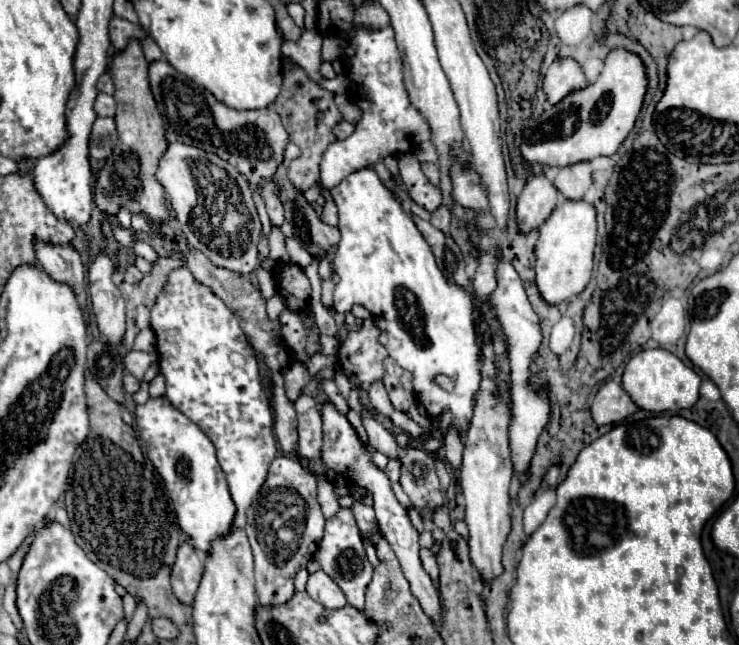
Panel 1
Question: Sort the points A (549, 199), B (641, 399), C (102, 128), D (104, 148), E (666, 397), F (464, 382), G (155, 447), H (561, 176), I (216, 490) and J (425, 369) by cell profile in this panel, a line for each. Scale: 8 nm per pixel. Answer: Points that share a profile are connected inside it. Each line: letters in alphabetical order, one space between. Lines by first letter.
A
B E
C D
F J
G I
H

